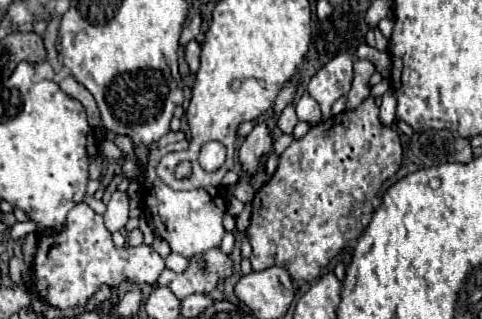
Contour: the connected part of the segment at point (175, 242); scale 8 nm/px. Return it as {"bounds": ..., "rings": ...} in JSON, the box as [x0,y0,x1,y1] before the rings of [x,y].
{"bounds":[144,145,226,265],"rings":[[[168,145],[168,147],[162,147],[162,149],[150,151],[148,163],[144,167],[144,173],[146,173],[146,179],[144,179],[146,201],[144,203],[148,205],[148,213],[154,219],[156,235],[166,239],[174,253],[180,253],[186,259],[196,257],[198,265],[202,265],[202,261],[200,261],[202,253],[208,251],[208,249],[220,247],[222,237],[226,233],[226,229],[222,225],[222,217],[226,213],[226,197],[224,197],[220,187],[214,187],[212,195],[204,187],[198,187],[198,189],[192,189],[192,191],[174,191],[158,179],[158,175],[156,175],[158,159],[162,159],[170,151],[184,151],[184,149],[188,149],[188,145]]]}

